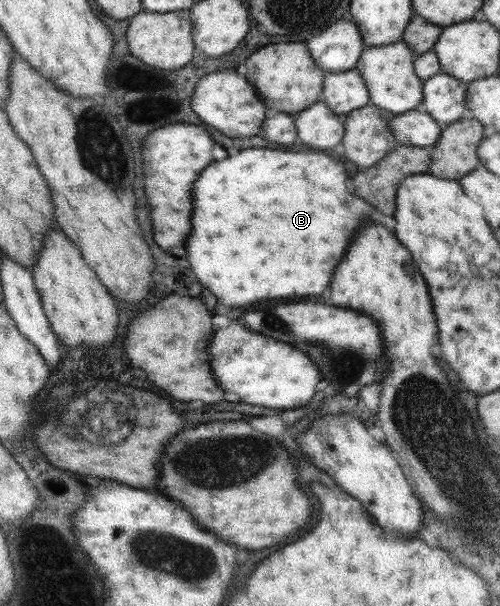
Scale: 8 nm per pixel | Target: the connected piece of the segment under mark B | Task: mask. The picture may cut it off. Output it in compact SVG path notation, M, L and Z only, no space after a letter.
M245 148L239 154L219 160L219 162L211 162L207 164L195 178L193 182L193 208L191 208L191 232L185 238L185 256L189 262L189 270L195 274L195 278L199 280L199 284L213 292L213 296L217 298L219 304L235 308L235 306L247 306L251 302L257 300L271 300L271 298L289 298L289 296L309 296L309 294L319 294L327 288L329 284L329 276L333 274L333 268L337 264L337 260L341 258L341 254L345 252L347 244L349 244L349 236L353 236L353 232L363 224L363 220L369 218L369 212L373 212L373 208L369 204L365 204L361 198L355 198L347 192L345 186L345 172L343 166L335 160L331 160L325 154L307 154L307 152L279 152L279 150L265 150L265 148Z

